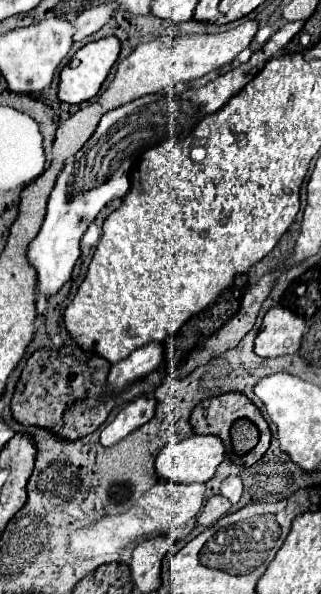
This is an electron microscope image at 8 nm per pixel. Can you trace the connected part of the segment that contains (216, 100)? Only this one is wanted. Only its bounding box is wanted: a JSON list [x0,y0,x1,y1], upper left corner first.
[29,22,303,296]

